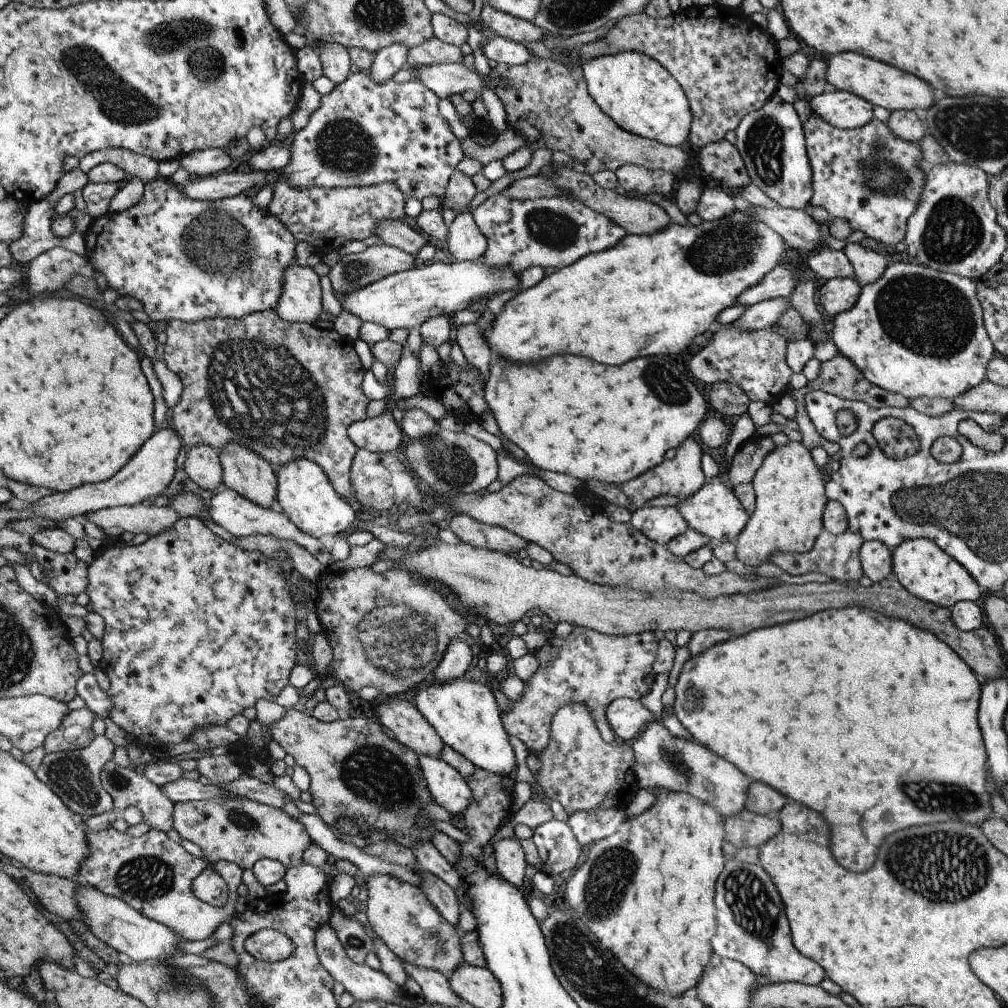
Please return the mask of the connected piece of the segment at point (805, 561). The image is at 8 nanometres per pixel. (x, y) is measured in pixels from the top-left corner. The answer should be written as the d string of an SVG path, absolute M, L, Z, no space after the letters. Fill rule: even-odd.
M823 530L816 539L814 546L805 553L787 553L774 551L767 562L776 564L782 568L787 575L798 576L808 572L822 572L842 583L856 583L862 578L863 568L859 559L859 550L863 543L862 536L850 530L844 531L841 535L835 535Z

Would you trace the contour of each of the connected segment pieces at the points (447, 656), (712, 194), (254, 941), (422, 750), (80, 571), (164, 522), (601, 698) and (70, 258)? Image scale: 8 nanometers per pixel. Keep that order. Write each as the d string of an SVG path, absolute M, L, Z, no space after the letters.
M465 637L453 638L435 670L434 678L441 681L460 678L470 668L471 662L472 650L466 643Z
M708 183L702 191L696 212L703 221L713 221L728 216L738 204L728 191Z
M261 929L246 938L244 948L256 960L275 963L289 957L292 942L276 929Z
M394 698L377 705L378 722L390 735L417 755L441 758L443 740L424 715L408 700Z
M32 545L32 558L37 575L60 597L85 592L88 586L89 564L79 560L73 551L55 553L40 545Z
M138 503L89 512L83 519L96 523L105 532L107 541L113 543L124 532L148 532L150 537L160 534L172 528L180 518L179 513L168 506L144 506Z
M578 626L573 627L568 638L554 636L548 639L544 646L534 653L540 661L540 667L530 680L530 684L525 683L524 696L520 701L513 701L511 710L505 714L501 712L505 731L510 736L516 736L518 740L522 740L532 753L543 751L549 743L551 720L556 711L564 705L578 703L590 711L600 736L607 743L616 742L617 738L605 715L607 706L620 697L639 700L652 690L656 675L653 664L657 657L658 645L659 642L656 641L652 631L631 635L607 635L588 627Z
M54 247L42 253L31 260L29 267L28 273L24 275L23 288L28 289L30 294L61 289L73 274L95 279L95 268L90 259L64 247Z

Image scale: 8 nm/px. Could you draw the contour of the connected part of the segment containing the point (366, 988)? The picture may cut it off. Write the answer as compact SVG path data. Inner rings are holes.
M324 923L322 927L318 930L318 935L315 936L315 947L319 948L320 960L324 966L328 969L328 972L337 980L340 981L340 984L344 986L346 991L354 995L354 998L358 1001L371 1001L374 1000L383 1000L387 1003L394 1003L399 1005L404 1005L409 1007L409 1004L413 1002L406 996L404 990L400 988L392 980L388 979L382 971L376 971L365 963L356 964L356 961L353 961L345 951L339 936L336 934L336 931L331 927L330 923ZM401 991L406 1001L400 1003L400 998L396 992Z

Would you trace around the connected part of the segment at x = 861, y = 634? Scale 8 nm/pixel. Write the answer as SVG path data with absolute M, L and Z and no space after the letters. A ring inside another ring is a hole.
M848 607L844 610L824 610L798 622L758 628L750 634L728 639L724 644L716 644L702 654L692 655L683 664L678 676L673 708L682 726L701 745L740 768L746 776L766 782L784 796L802 802L804 806L822 814L830 824L832 844L829 844L829 847L836 862L846 870L866 872L876 862L876 852L882 840L896 830L946 820L980 824L982 820L994 815L986 786L987 750L976 720L980 687L976 675L964 660L931 632L916 628L903 620L886 618L882 613L869 608Z

